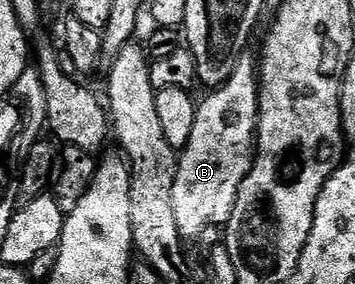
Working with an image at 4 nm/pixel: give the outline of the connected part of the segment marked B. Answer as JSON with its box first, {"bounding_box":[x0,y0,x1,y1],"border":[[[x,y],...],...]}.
{"bounding_box":[173,56,259,240],"border":[[[247,56],[240,57],[231,75],[208,94],[204,102],[196,105],[193,136],[178,155],[179,167],[173,180],[173,216],[184,240],[195,240],[210,225],[226,227],[233,212],[241,180],[253,161],[255,127],[259,122],[256,63]]]}

